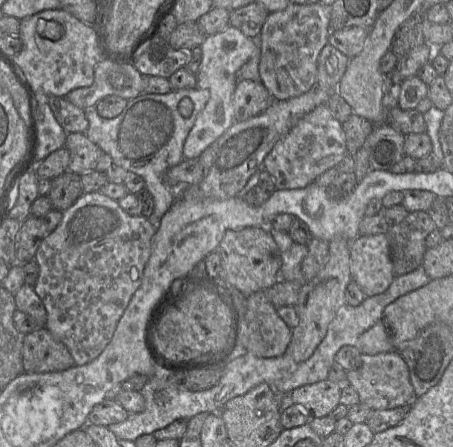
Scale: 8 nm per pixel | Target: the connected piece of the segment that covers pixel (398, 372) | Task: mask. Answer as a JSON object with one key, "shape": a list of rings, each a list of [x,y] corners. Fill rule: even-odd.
{"shape":[[[396,350],[375,355],[361,353],[359,367],[346,371],[344,384],[352,386],[358,393],[360,402],[373,411],[409,406],[414,399],[407,364]]]}

